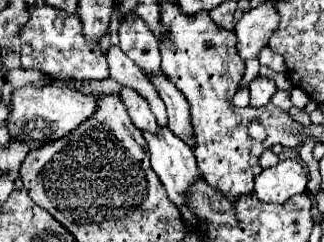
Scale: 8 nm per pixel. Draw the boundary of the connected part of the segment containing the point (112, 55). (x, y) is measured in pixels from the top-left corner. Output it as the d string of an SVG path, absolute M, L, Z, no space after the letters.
M109 47L107 63L109 63L111 79L115 79L117 83L121 83L123 87L131 87L133 91L137 91L149 103L151 113L155 115L159 127L167 127L165 105L163 105L159 93L155 93L155 87L143 75L143 71L119 47Z

